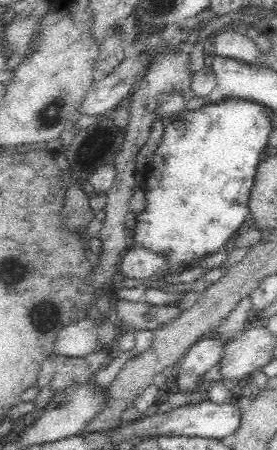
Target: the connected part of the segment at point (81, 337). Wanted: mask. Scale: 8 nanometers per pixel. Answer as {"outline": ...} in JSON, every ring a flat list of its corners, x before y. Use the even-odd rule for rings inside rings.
{"outline":[[86,316,61,329,57,333,54,344,54,353,71,358,82,357,102,349,97,325]]}

